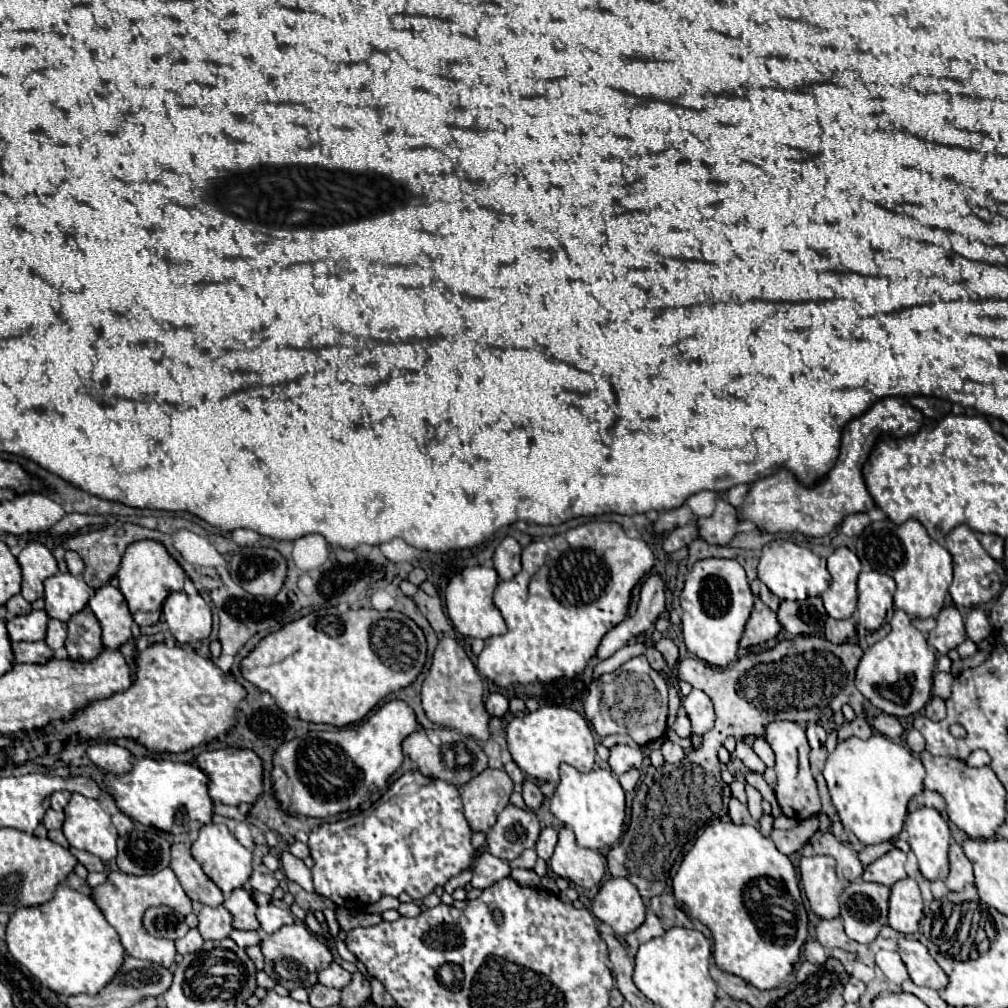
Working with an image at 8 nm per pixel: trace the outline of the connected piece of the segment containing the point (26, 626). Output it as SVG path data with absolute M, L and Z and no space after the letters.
M32 611L28 615L18 615L6 623L8 637L12 641L42 641L48 625L46 611Z

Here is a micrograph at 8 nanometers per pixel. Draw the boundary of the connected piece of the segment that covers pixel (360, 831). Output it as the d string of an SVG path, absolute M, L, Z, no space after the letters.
M408 771L404 773L402 777L398 777L388 793L390 795L384 803L380 803L370 815L366 813L358 813L354 817L348 817L344 821L336 821L336 823L322 823L318 831L312 831L310 833L310 839L308 839L308 847L310 847L310 855L314 859L314 865L312 865L312 877L314 877L314 891L322 897L328 897L336 907L344 907L344 909L356 909L356 905L370 905L370 903L376 903L380 897L384 895L392 895L392 897L398 897L400 893L408 893L412 899L422 899L426 897L428 893L434 891L436 885L444 885L450 877L456 877L458 873L462 873L464 869L470 867L470 857L474 853L474 847L472 847L472 829L470 825L466 823L466 817L464 817L464 811L462 811L462 801L460 801L460 791L458 787L454 787L452 783L446 783L446 781L440 781L440 779L430 779L430 777L424 777L420 771Z

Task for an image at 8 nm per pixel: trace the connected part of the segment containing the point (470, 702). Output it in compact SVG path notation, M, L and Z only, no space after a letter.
M442 637L436 645L432 667L422 683L422 707L426 711L426 717L432 723L446 725L448 729L456 729L468 737L486 741L490 737L488 733L488 713L484 709L484 689L482 679L468 659L466 651L456 643L454 637Z

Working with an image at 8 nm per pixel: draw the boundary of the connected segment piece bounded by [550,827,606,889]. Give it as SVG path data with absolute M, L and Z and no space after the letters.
M562 827L558 837L558 845L550 859L550 869L572 881L576 887L590 889L598 885L606 873L602 857L592 849L578 847L574 833L568 827Z

